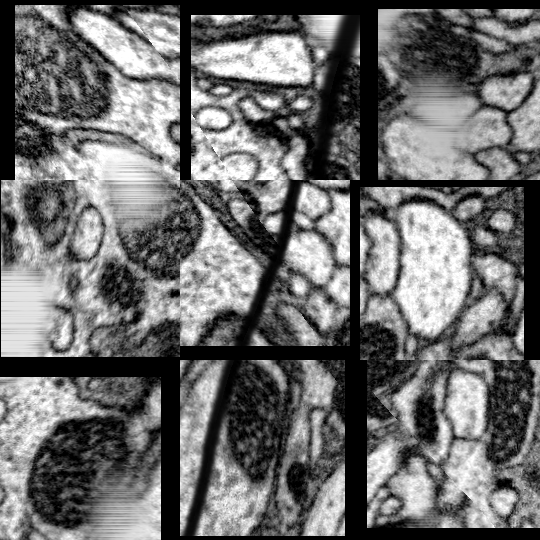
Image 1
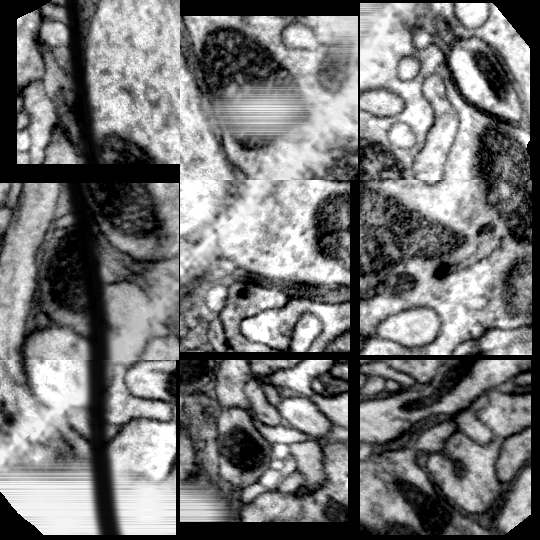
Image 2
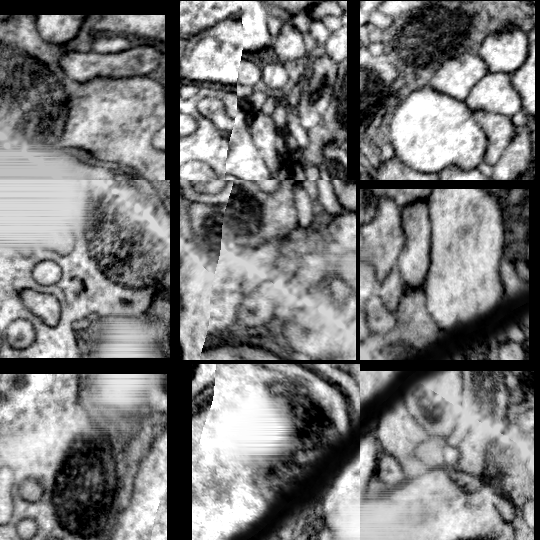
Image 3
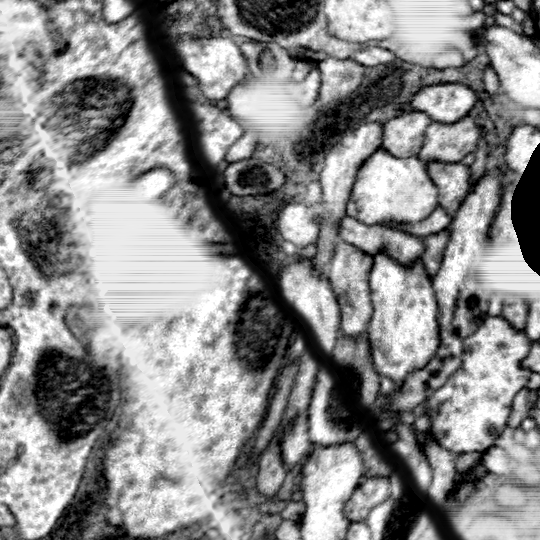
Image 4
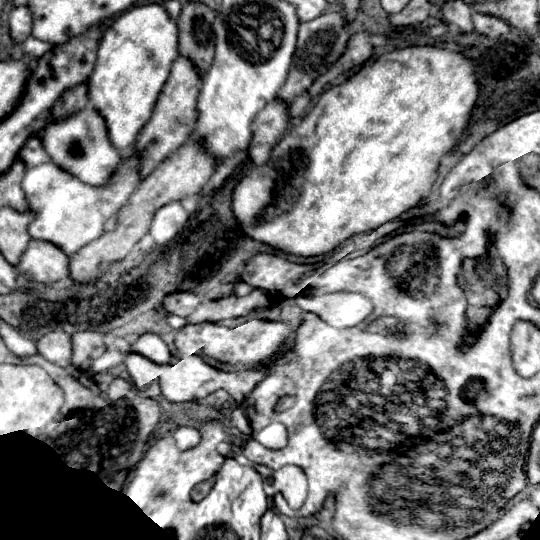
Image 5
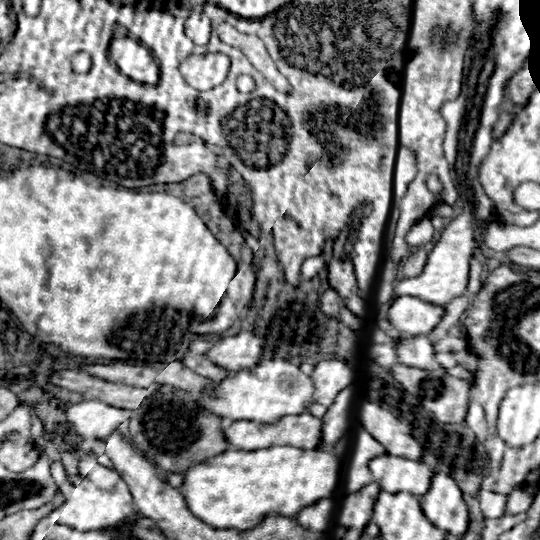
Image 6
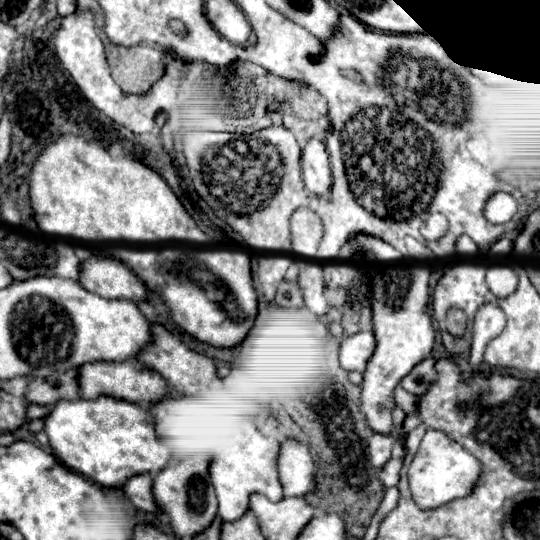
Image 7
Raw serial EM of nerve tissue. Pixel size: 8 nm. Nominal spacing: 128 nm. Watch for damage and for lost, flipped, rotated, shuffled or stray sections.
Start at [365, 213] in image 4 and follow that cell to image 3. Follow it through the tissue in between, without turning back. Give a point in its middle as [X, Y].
[435, 134]

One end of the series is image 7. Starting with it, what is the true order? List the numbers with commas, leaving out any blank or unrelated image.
7, 5, 4, 6, 2, 1, 3

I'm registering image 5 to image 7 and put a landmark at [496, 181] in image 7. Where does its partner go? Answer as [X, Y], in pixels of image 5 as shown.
[317, 498]

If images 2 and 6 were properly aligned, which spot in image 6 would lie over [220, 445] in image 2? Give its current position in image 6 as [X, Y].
[413, 395]

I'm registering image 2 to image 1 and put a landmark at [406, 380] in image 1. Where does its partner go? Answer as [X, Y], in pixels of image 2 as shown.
[42, 263]

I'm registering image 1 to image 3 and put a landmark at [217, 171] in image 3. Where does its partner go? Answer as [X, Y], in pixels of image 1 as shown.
[253, 162]

